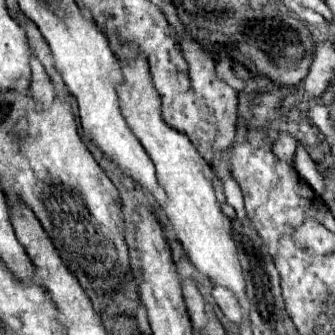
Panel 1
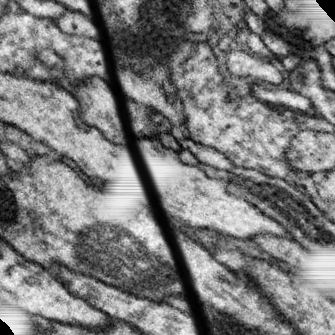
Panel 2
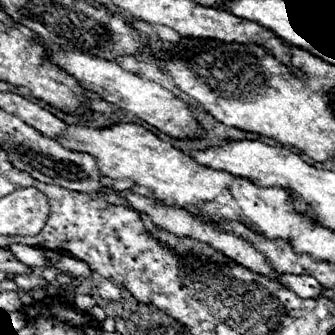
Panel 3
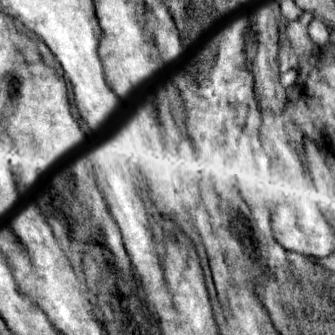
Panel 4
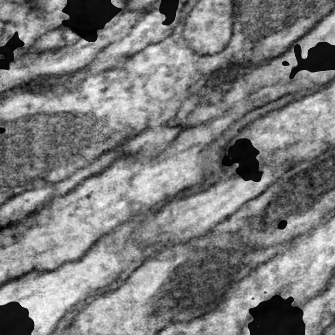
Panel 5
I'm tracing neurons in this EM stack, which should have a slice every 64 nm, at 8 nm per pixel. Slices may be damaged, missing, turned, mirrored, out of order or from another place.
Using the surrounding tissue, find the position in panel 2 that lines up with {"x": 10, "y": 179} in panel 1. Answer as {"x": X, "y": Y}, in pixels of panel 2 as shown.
{"x": 55, "y": 262}

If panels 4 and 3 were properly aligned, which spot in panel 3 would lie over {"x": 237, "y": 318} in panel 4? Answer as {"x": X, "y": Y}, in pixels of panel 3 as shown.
{"x": 8, "y": 104}

